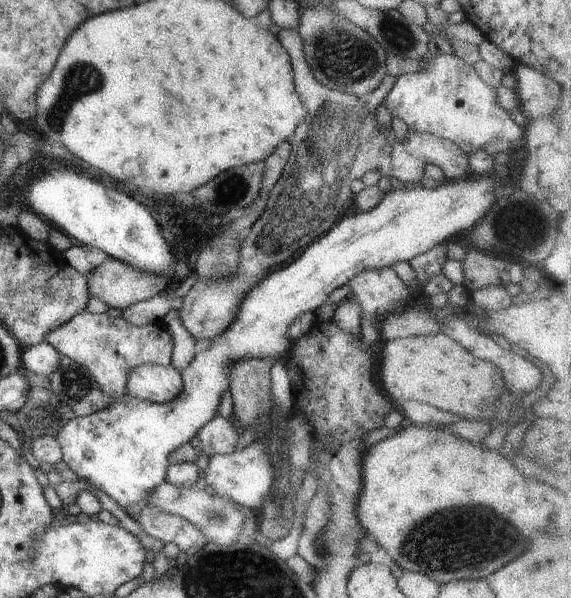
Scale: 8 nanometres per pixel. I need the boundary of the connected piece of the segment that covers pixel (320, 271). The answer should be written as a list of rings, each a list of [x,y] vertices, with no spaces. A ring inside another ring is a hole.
[[[504,166],[502,169],[479,175],[476,179],[460,178],[440,181],[438,186],[432,188],[418,184],[410,190],[389,188],[374,208],[354,214],[354,216],[341,215],[330,230],[306,245],[288,263],[271,269],[267,276],[262,276],[262,280],[258,280],[258,284],[254,284],[250,292],[246,292],[246,296],[238,304],[236,316],[230,322],[230,326],[218,336],[217,340],[210,342],[208,349],[195,354],[191,363],[186,364],[186,368],[182,368],[180,372],[182,392],[174,396],[174,400],[157,404],[124,394],[121,395],[121,399],[115,399],[106,408],[83,417],[70,418],[62,424],[62,428],[58,428],[54,436],[60,445],[61,460],[78,478],[86,480],[90,486],[94,486],[94,489],[102,490],[121,508],[126,508],[125,513],[138,523],[144,534],[149,534],[161,544],[167,542],[176,544],[179,548],[180,559],[192,556],[207,542],[202,532],[198,532],[194,524],[190,524],[178,515],[152,510],[148,506],[148,496],[154,490],[154,486],[164,481],[165,472],[169,467],[168,456],[172,449],[188,443],[197,435],[201,426],[217,415],[220,398],[223,392],[230,388],[230,380],[226,378],[228,368],[243,360],[275,360],[275,358],[286,357],[291,347],[291,342],[286,337],[288,326],[301,314],[314,313],[316,308],[325,304],[324,301],[330,292],[346,284],[358,272],[390,267],[394,262],[409,262],[432,247],[440,246],[443,241],[447,242],[454,234],[476,225],[490,210],[495,200],[494,192],[500,186],[500,176],[507,171],[511,169],[507,170]]]

